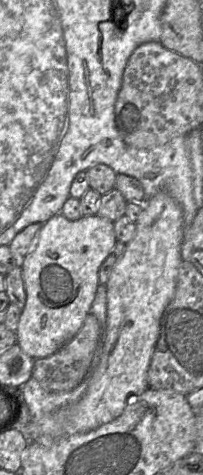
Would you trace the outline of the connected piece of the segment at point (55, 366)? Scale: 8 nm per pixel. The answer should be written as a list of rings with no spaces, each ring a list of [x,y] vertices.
[[[89,313],[78,333],[64,346],[49,357],[34,360],[31,378],[48,392],[68,392],[76,388],[88,375],[100,343],[100,324],[94,315]]]

